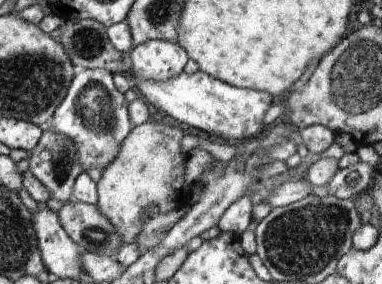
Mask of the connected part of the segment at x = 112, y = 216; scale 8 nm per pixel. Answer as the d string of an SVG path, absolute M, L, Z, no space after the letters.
M153 119L136 125L123 140L117 158L102 170L101 180L96 182L98 211L115 227L123 243L135 243L142 230L141 220L145 212L155 208L171 212L193 200L195 187L185 182L187 154L183 153L179 144L185 128L169 120L156 122Z

